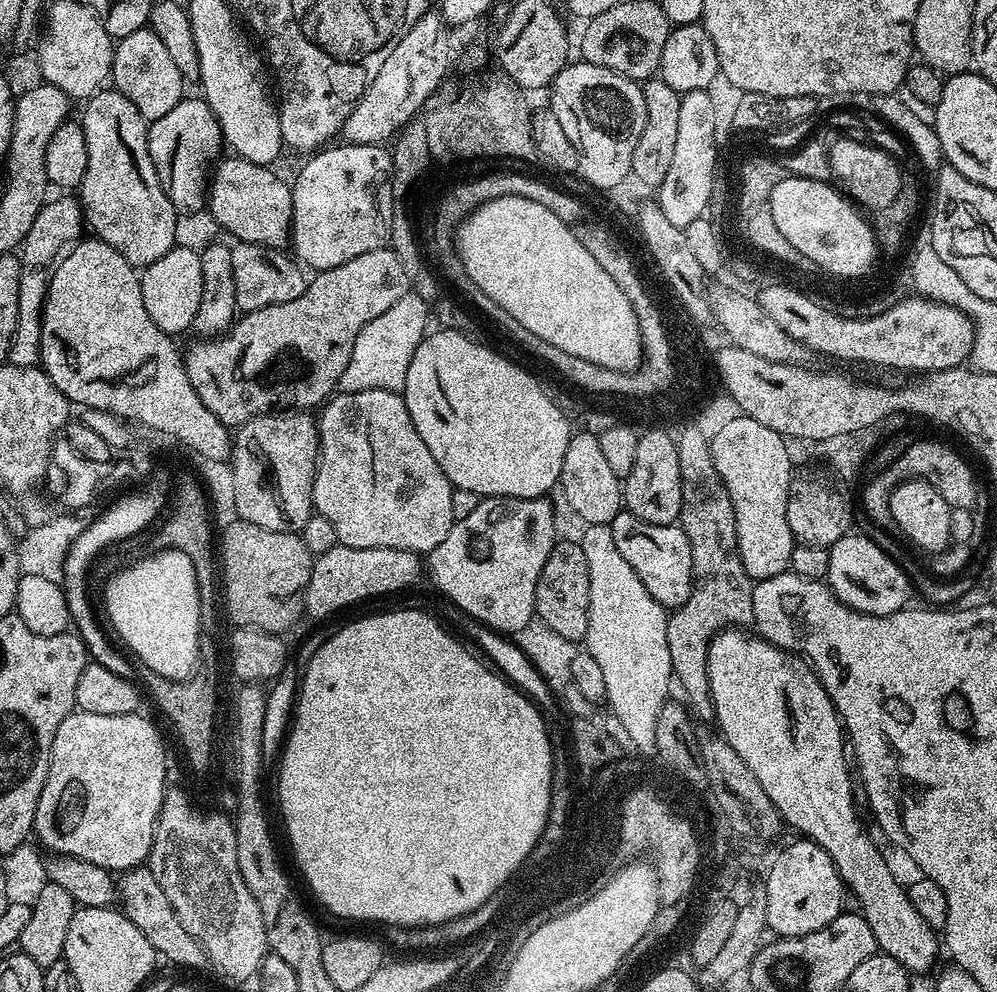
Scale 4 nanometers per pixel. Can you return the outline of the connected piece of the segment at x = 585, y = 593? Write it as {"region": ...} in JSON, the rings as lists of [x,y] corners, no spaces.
{"region":[[[561,539],[550,550],[546,566],[536,583],[536,611],[539,623],[546,625],[554,634],[573,642],[583,641],[588,629],[590,606],[590,566],[586,566],[586,554],[575,540]]]}

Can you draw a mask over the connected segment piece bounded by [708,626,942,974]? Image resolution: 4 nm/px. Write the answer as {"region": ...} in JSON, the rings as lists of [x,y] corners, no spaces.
{"region":[[[740,626],[726,628],[714,637],[708,647],[710,694],[714,724],[719,735],[750,766],[751,773],[758,778],[759,785],[780,813],[781,821],[787,827],[789,824],[790,827],[797,828],[801,837],[812,840],[822,846],[826,854],[830,854],[847,891],[858,898],[860,915],[866,918],[866,922],[870,922],[870,930],[874,930],[877,949],[902,962],[902,966],[906,966],[910,974],[928,972],[932,967],[935,969],[940,952],[942,956],[942,940],[937,929],[930,927],[918,915],[918,910],[914,910],[907,887],[903,883],[900,885],[887,858],[868,837],[868,832],[856,813],[856,800],[852,797],[854,776],[846,755],[846,733],[830,694],[826,694],[824,683],[803,656],[786,652],[763,636],[749,632]]]}

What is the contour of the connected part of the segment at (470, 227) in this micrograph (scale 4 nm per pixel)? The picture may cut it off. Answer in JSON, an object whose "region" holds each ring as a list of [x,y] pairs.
{"region":[[[498,197],[477,204],[455,229],[456,254],[460,256],[466,274],[487,297],[498,302],[510,318],[526,326],[530,334],[538,334],[550,346],[558,346],[574,358],[594,362],[614,371],[634,372],[641,367],[640,327],[634,306],[626,294],[598,266],[598,261],[578,242],[575,231],[557,214],[532,202],[529,198]]]}

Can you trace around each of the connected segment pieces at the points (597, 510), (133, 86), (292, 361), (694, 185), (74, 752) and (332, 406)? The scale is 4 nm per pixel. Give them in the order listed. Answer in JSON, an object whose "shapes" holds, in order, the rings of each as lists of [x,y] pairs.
{"shapes":[[[[573,431],[566,446],[566,458],[562,458],[559,491],[564,491],[564,500],[568,508],[584,520],[585,525],[611,525],[614,517],[622,511],[622,480],[610,470],[606,458],[602,455],[600,437],[594,434]]],[[[147,26],[115,41],[110,84],[115,91],[130,98],[130,102],[134,102],[134,110],[138,110],[138,114],[142,114],[142,118],[149,122],[174,110],[174,106],[178,106],[178,102],[186,96],[184,75],[180,73],[178,66],[174,66],[162,38],[158,38],[158,34],[154,34]]],[[[388,246],[375,248],[342,266],[325,268],[308,280],[306,290],[290,302],[278,306],[262,306],[262,310],[245,312],[227,332],[196,341],[182,355],[186,374],[206,410],[223,424],[239,426],[255,416],[285,410],[312,410],[323,405],[337,391],[342,370],[350,362],[356,336],[378,314],[383,314],[409,291],[409,283],[402,265]]],[[[699,88],[681,95],[678,106],[678,139],[674,145],[674,159],[666,178],[658,189],[658,203],[662,214],[683,228],[694,218],[705,215],[708,203],[714,200],[714,153],[712,154],[712,125],[716,122],[716,104],[711,91]]],[[[74,710],[58,726],[50,758],[50,770],[42,786],[36,807],[34,836],[40,839],[52,854],[84,859],[104,867],[111,874],[125,868],[139,868],[148,859],[154,838],[160,804],[164,801],[168,764],[164,761],[164,744],[160,732],[136,712],[111,716]]],[[[390,390],[337,391],[319,409],[318,427],[320,429],[320,458],[316,462],[316,477],[312,487],[312,507],[315,515],[326,518],[333,524],[336,539],[343,547],[389,548],[390,550],[410,550],[417,554],[427,554],[434,550],[434,546],[438,546],[438,542],[442,542],[446,538],[446,534],[450,534],[454,523],[452,518],[452,483],[446,478],[442,466],[438,466],[438,462],[434,462],[434,454],[430,454],[430,450],[426,450],[426,442],[422,442],[422,434],[418,434],[418,430],[414,430],[410,410],[401,393]]]]}

